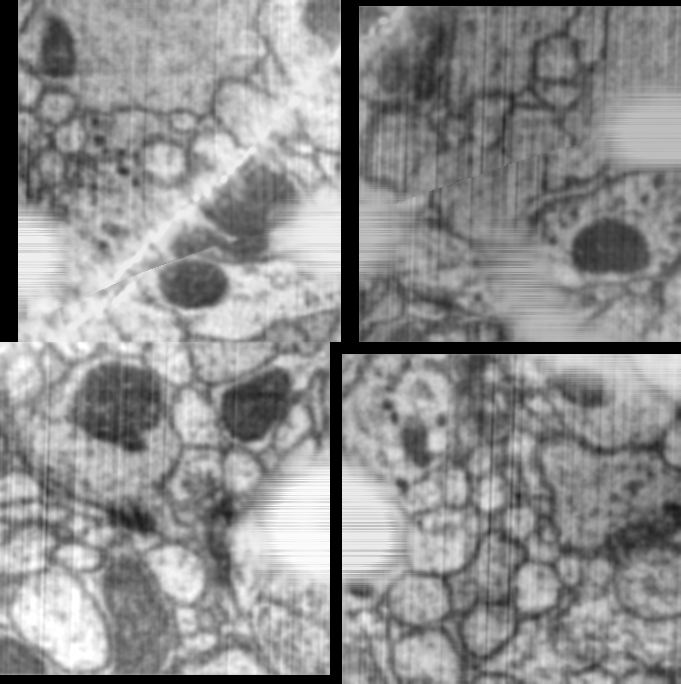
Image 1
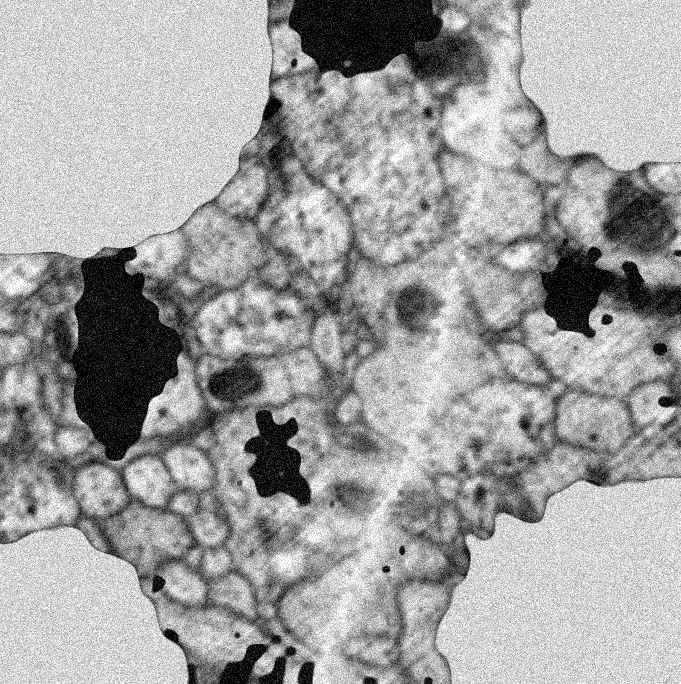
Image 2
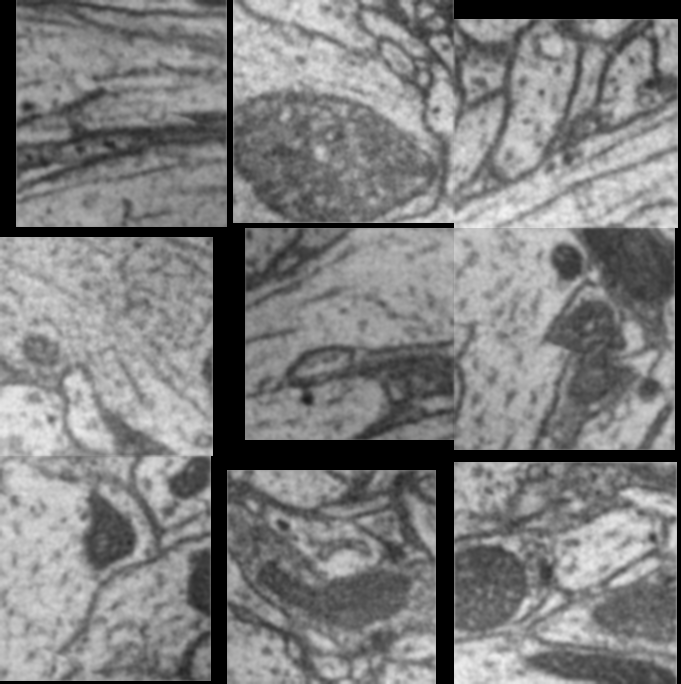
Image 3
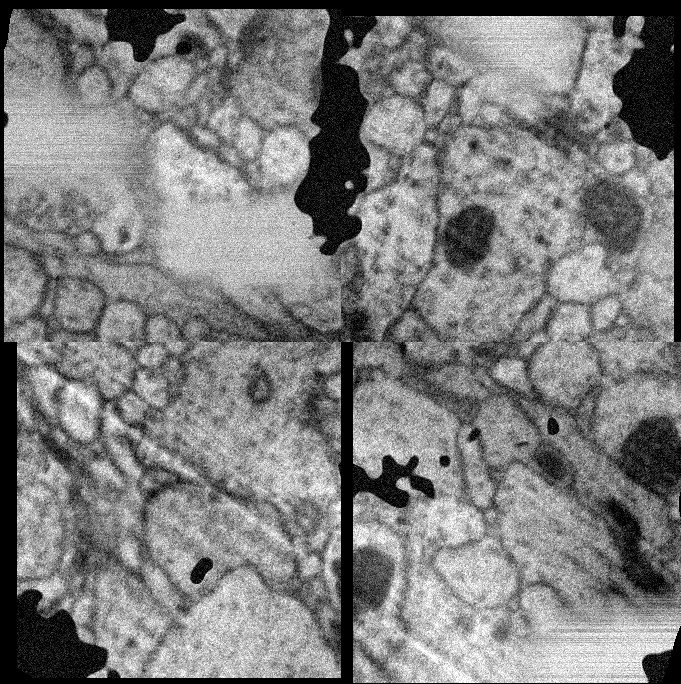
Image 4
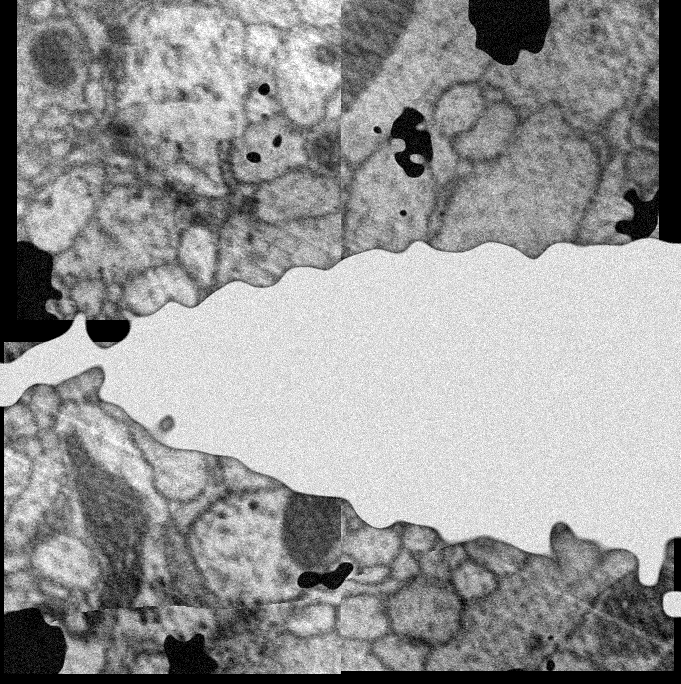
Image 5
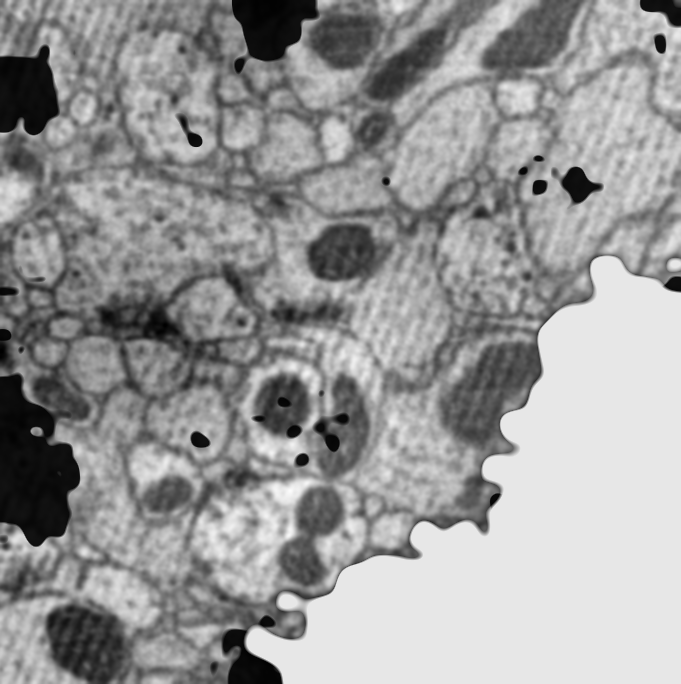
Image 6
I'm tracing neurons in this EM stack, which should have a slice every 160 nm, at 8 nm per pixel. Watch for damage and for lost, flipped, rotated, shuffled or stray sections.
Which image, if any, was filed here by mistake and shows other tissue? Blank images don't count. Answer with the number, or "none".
3

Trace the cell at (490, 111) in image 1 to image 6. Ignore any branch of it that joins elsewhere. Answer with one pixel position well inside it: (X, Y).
(484, 258)

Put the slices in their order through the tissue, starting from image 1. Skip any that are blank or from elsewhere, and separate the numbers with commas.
1, 4, 2, 6, 5

